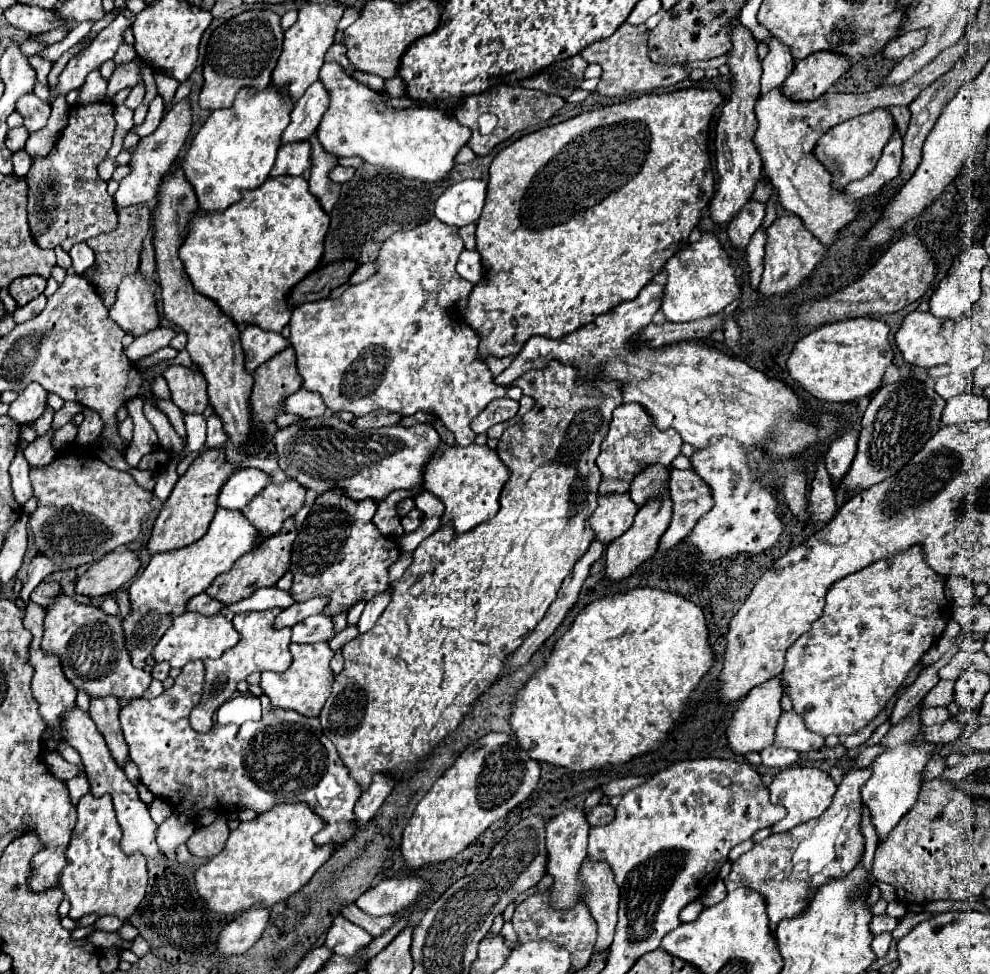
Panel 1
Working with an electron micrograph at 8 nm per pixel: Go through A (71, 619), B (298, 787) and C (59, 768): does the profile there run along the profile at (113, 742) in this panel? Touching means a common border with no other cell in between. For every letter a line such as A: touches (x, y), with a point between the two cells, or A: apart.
A: touches (105, 695)
B: touches (122, 733)
C: apart

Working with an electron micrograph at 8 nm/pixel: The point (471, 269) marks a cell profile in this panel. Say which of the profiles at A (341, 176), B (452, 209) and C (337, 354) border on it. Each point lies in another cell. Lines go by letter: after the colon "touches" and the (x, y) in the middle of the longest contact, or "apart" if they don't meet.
A: apart
B: apart
C: touches (458, 272)

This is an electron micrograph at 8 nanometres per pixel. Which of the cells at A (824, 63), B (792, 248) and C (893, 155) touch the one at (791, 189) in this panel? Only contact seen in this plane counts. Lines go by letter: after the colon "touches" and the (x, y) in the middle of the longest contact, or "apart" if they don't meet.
A: touches (801, 101)
B: touches (806, 227)
C: touches (849, 196)

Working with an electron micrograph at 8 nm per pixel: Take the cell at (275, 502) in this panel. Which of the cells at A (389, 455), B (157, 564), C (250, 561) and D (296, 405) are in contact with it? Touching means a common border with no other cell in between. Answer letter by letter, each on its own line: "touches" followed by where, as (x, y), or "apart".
A: touches (299, 483)
B: touches (251, 524)
C: touches (278, 530)
D: apart

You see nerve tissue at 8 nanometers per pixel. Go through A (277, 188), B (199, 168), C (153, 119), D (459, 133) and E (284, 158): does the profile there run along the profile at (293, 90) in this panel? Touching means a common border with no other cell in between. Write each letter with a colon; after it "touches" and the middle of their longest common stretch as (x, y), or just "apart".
A: apart
B: touches (283, 92)
C: apart
D: touches (319, 69)
E: apart

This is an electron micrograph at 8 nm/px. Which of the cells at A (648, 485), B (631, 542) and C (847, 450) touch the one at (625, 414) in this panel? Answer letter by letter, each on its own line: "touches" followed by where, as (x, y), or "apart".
A: touches (643, 469)
B: apart
C: apart

